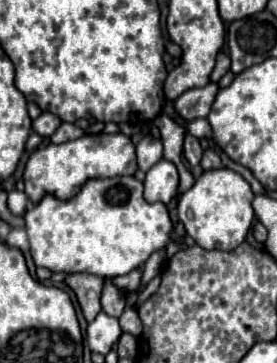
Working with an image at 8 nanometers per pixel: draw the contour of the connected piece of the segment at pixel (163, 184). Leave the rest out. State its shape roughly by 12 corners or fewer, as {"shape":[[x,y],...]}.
{"shape":[[162,159],[144,179],[148,203],[170,205],[178,193],[176,165]]}

